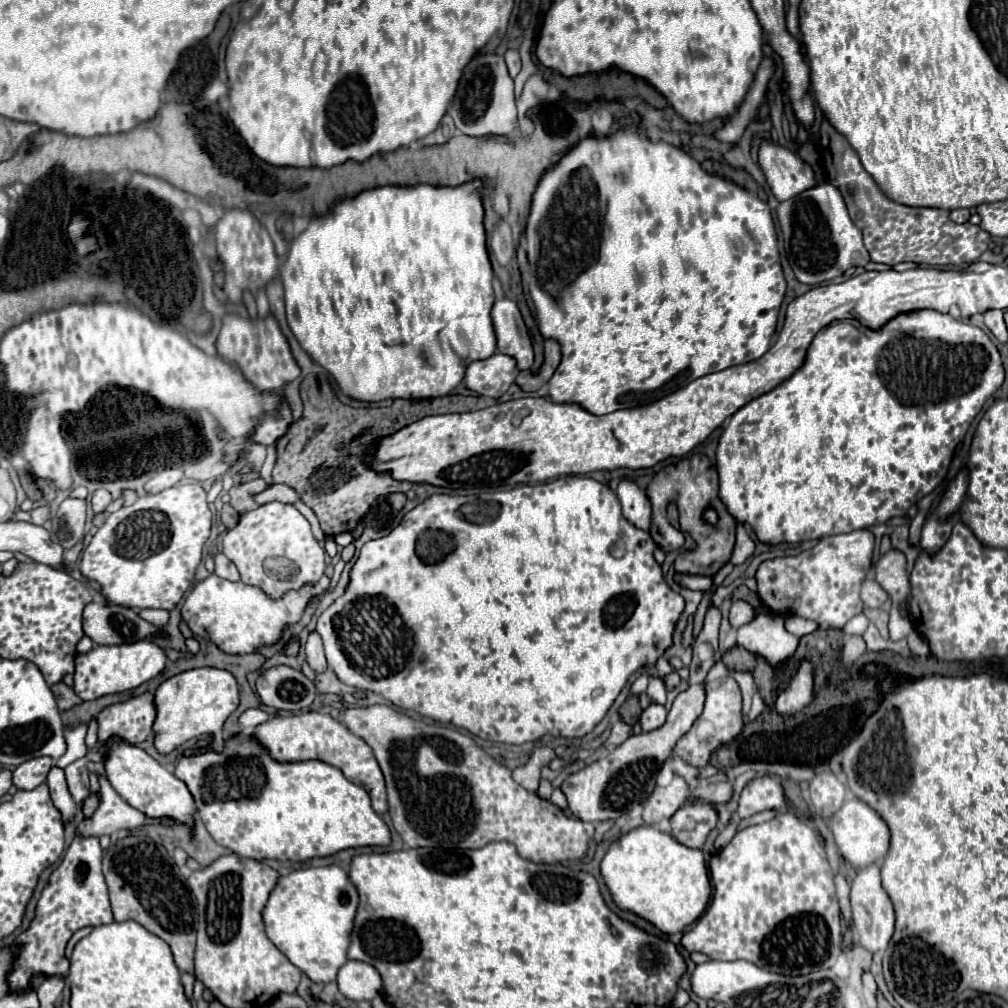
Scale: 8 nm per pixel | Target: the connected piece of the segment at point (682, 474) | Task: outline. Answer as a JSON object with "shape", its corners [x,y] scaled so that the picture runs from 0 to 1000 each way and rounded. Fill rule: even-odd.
{"shape":[[[686,452],[686,454],[676,454],[672,460],[660,462],[650,470],[650,474],[642,482],[642,492],[646,494],[648,500],[648,516],[646,516],[646,532],[654,532],[654,496],[660,498],[660,502],[668,496],[674,506],[676,506],[676,526],[682,528],[689,538],[691,544],[686,548],[680,548],[676,556],[670,556],[670,565],[674,569],[699,569],[707,571],[711,569],[719,558],[725,554],[725,546],[729,540],[729,514],[721,508],[719,500],[713,496],[713,476],[711,476],[711,466],[705,462],[705,458],[697,452]],[[701,504],[707,504],[713,512],[711,520],[701,520],[697,516],[697,508]]]}

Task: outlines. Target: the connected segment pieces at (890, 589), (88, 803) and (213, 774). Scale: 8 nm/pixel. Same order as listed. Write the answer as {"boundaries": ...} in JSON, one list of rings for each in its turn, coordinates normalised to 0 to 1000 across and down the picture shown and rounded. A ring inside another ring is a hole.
{"boundaries":[[[[890,544],[882,546],[872,554],[868,560],[868,575],[880,585],[880,589],[886,595],[886,603],[890,603],[902,589],[904,579],[902,579],[902,569],[898,563],[900,556],[898,550]]],[[[94,786],[94,788],[88,788],[86,792],[84,792],[84,796],[82,796],[82,808],[84,808],[84,812],[88,812],[88,810],[92,810],[92,806],[96,804],[96,800],[98,800],[98,796],[100,796],[100,790]]],[[[237,726],[225,732],[221,746],[205,744],[180,752],[174,770],[186,778],[211,833],[239,851],[301,855],[342,841],[388,835],[386,821],[368,802],[366,788],[346,776],[336,762],[318,754],[275,756],[251,728]]]]}

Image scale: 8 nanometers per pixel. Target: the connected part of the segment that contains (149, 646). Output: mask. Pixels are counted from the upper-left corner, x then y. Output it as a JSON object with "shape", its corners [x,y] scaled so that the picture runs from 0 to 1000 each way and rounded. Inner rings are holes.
{"shape":[[[140,635],[132,639],[118,641],[98,641],[94,639],[88,647],[74,651],[74,675],[72,685],[80,694],[94,694],[104,688],[124,687],[140,681],[142,677],[160,669],[166,659],[164,647],[150,635]]]}

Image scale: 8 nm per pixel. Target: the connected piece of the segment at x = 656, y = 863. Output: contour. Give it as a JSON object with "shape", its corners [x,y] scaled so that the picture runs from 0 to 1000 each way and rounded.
{"shape":[[[634,819],[610,833],[596,853],[596,869],[616,903],[630,905],[658,927],[670,927],[688,917],[701,901],[705,875],[695,843],[676,839],[666,827]]]}

